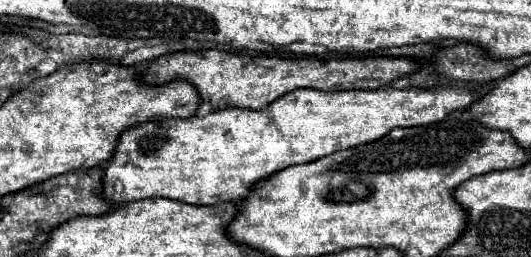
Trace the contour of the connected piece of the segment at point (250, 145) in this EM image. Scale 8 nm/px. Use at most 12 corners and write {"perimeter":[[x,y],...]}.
{"perimeter":[[459,87],[295,89],[127,129],[111,203],[247,199],[285,167],[443,121]]}

